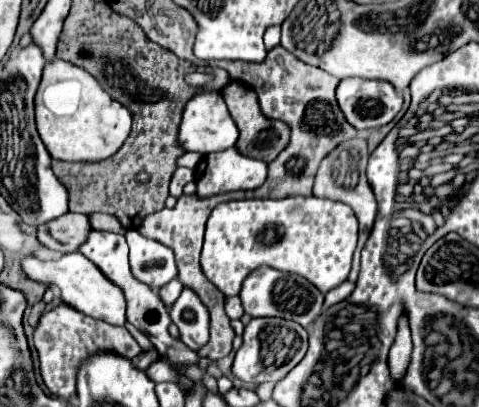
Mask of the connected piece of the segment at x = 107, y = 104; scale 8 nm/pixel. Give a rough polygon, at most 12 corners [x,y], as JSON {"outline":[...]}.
{"outline":[[53,59],[35,95],[53,159],[103,161],[131,113],[85,69]]}

